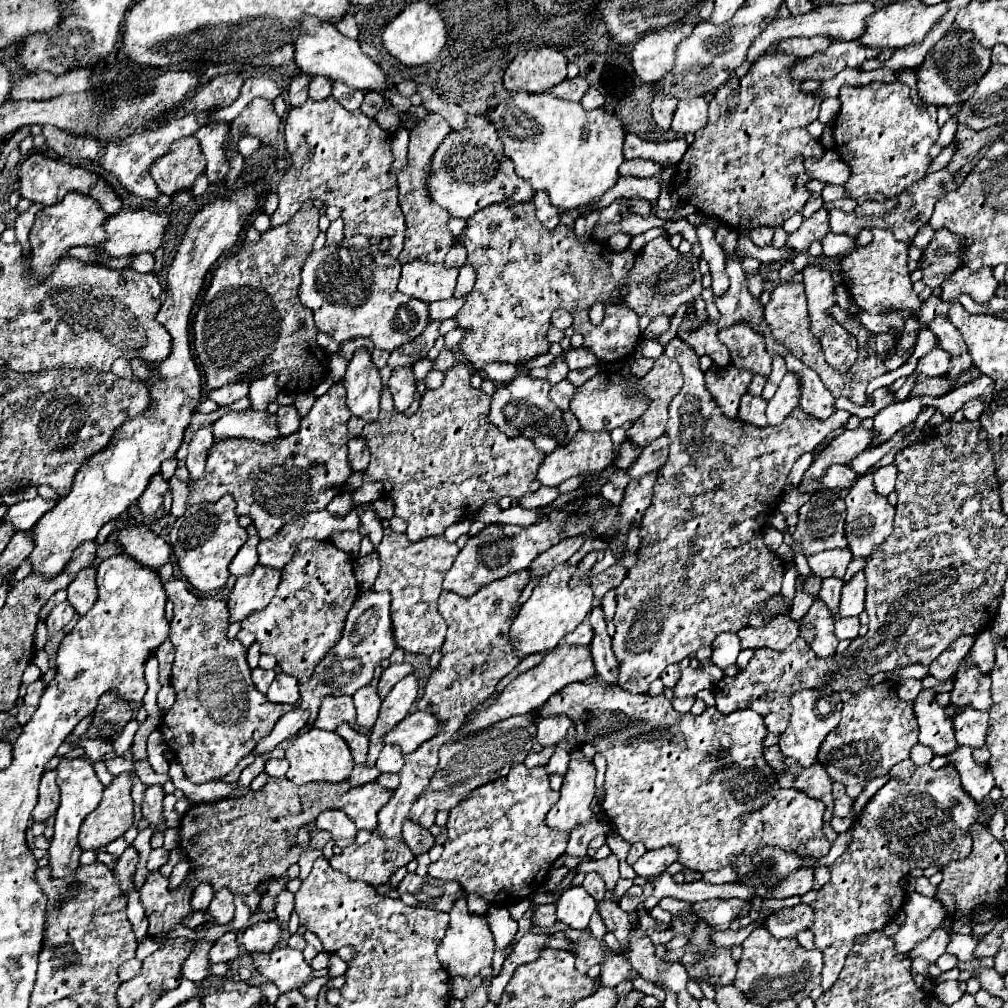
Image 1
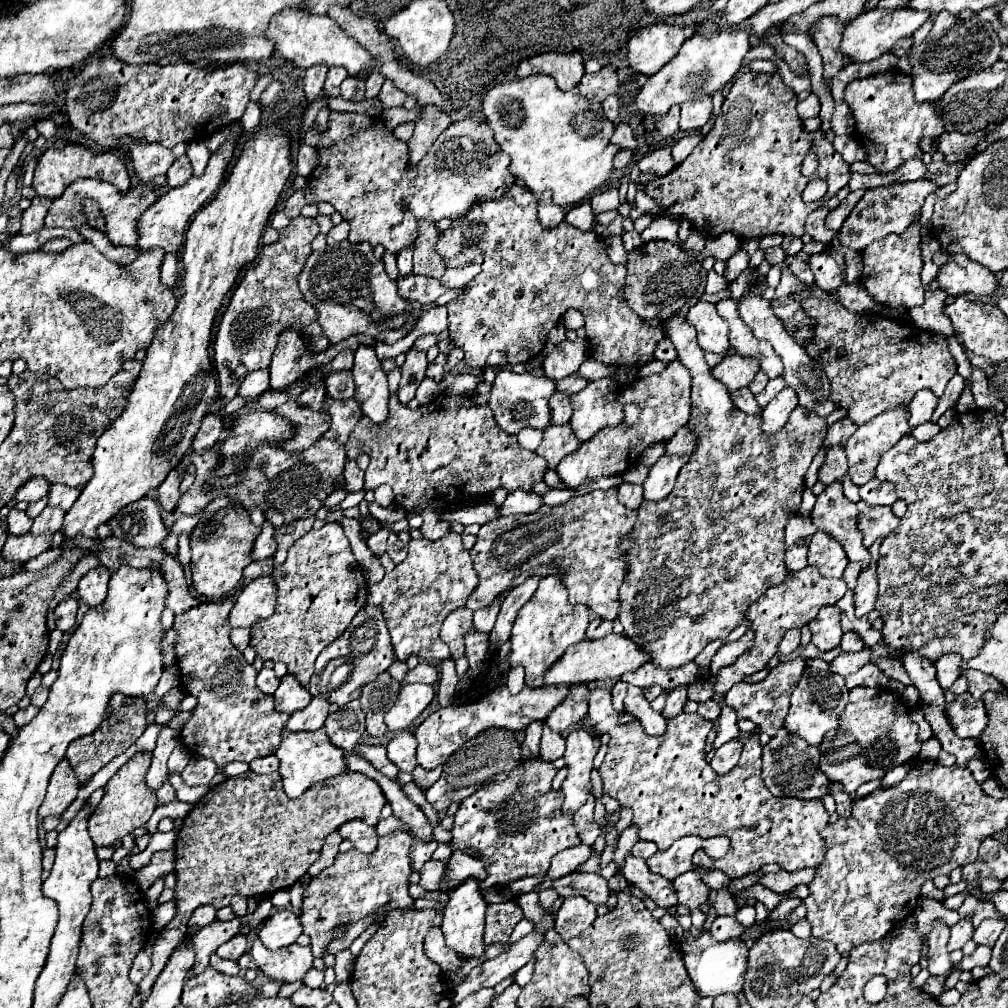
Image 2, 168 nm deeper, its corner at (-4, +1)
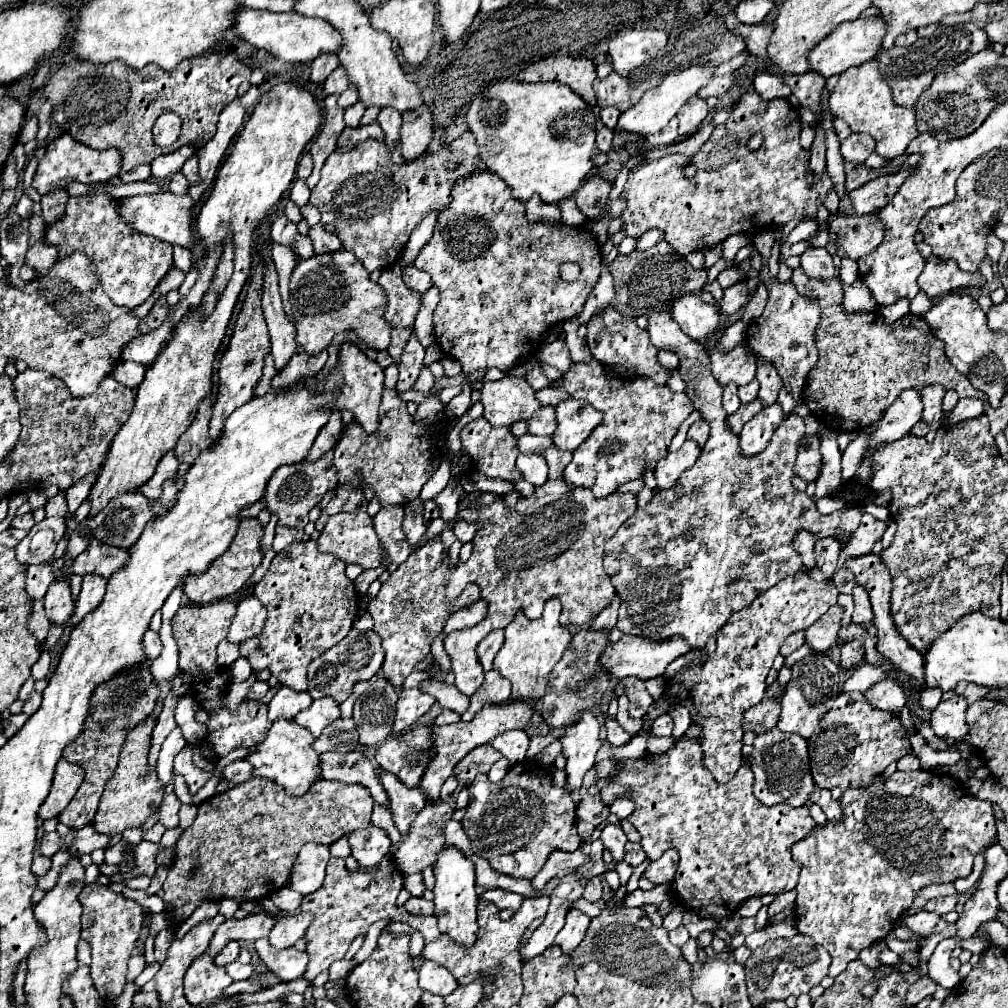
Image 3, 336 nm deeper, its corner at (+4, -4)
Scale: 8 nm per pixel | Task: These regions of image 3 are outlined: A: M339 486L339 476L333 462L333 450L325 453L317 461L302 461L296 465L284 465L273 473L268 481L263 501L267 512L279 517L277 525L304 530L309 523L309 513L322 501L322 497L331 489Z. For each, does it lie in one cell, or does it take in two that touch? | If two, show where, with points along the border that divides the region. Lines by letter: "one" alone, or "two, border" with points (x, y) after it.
A: one

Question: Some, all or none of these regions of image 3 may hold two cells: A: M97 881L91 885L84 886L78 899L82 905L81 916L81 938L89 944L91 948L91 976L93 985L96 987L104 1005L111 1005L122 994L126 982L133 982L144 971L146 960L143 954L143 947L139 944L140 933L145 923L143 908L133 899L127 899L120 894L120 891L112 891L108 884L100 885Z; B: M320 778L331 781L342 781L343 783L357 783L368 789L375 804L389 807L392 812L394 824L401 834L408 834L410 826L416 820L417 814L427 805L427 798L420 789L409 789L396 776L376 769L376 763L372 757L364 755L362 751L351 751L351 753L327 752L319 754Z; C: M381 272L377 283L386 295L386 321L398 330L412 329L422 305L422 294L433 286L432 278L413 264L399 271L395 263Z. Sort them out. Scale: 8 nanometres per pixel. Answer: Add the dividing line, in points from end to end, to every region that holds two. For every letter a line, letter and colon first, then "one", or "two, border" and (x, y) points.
A: two, border (139, 944), (127, 961), (125, 975), (127, 981)
B: two, border (378, 771), (378, 780), (387, 794), (389, 806)
C: two, border (399, 271), (403, 282), (410, 289), (414, 289), (421, 294)

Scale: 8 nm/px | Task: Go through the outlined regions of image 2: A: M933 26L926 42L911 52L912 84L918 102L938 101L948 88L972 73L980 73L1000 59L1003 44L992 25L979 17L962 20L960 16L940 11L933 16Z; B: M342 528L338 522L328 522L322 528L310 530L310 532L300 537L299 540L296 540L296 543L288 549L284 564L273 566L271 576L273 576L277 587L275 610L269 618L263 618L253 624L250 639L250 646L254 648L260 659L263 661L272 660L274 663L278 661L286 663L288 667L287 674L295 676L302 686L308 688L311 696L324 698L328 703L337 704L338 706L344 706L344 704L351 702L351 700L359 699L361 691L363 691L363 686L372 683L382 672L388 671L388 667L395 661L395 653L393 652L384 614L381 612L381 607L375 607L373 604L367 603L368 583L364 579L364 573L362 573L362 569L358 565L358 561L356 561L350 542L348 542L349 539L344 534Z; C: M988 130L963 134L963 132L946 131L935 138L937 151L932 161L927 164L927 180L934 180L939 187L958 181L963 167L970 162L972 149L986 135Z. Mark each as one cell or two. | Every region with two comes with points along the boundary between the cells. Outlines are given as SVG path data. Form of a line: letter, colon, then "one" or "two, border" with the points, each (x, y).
A: one
B: two, border (366, 602), (339, 636), (315, 658), (314, 670), (309, 677), (307, 687)
C: two, border (937, 151), (950, 161), (962, 159), (965, 156), (969, 158)

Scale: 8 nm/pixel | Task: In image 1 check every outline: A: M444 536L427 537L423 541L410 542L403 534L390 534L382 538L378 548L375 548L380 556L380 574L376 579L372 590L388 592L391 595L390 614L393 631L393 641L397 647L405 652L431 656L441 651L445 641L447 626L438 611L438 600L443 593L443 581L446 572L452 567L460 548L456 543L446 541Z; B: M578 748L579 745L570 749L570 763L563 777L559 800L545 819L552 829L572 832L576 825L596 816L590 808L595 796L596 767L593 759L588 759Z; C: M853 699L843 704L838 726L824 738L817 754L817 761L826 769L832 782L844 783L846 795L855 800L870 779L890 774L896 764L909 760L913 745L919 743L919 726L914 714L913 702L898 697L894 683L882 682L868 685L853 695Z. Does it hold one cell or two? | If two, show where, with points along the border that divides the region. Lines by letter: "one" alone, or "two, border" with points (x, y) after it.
A: one
B: one
C: one

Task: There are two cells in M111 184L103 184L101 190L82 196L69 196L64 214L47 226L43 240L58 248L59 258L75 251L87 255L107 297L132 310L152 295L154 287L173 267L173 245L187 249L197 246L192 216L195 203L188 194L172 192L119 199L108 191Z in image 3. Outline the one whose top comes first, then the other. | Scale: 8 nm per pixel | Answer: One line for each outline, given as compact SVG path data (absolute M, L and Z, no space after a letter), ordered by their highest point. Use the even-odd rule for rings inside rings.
M103 184L101 190L82 196L69 196L64 214L47 226L43 240L46 245L58 248L59 258L75 251L87 255L107 297L116 305L132 310L152 295L154 287L173 267L173 245L133 232L133 226L120 216L120 199L108 191L111 184Z
M172 192L144 194L119 200L120 216L131 226L133 232L148 235L165 241L171 245L180 245L187 249L197 246L197 237L194 230L195 219L192 216L194 201L191 196L176 195Z

